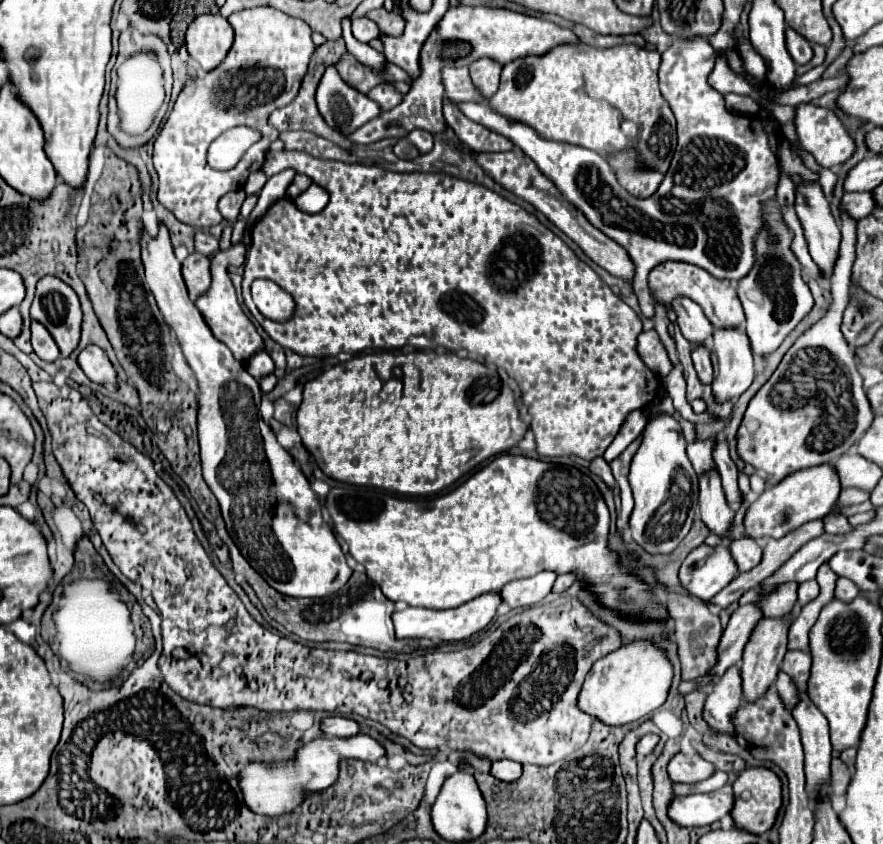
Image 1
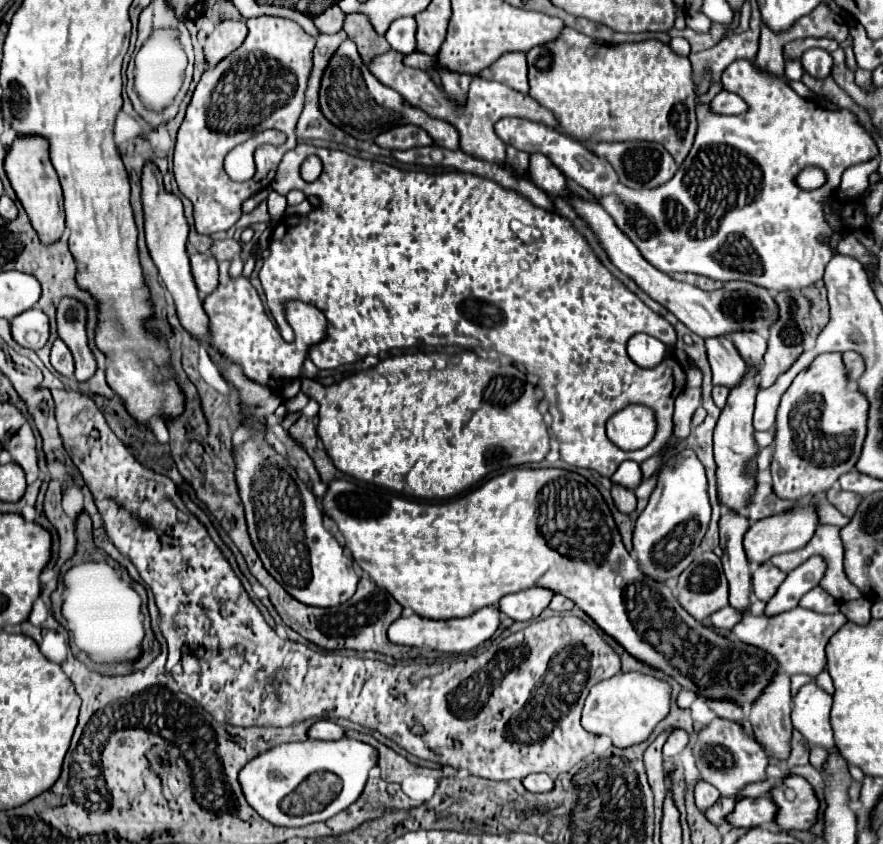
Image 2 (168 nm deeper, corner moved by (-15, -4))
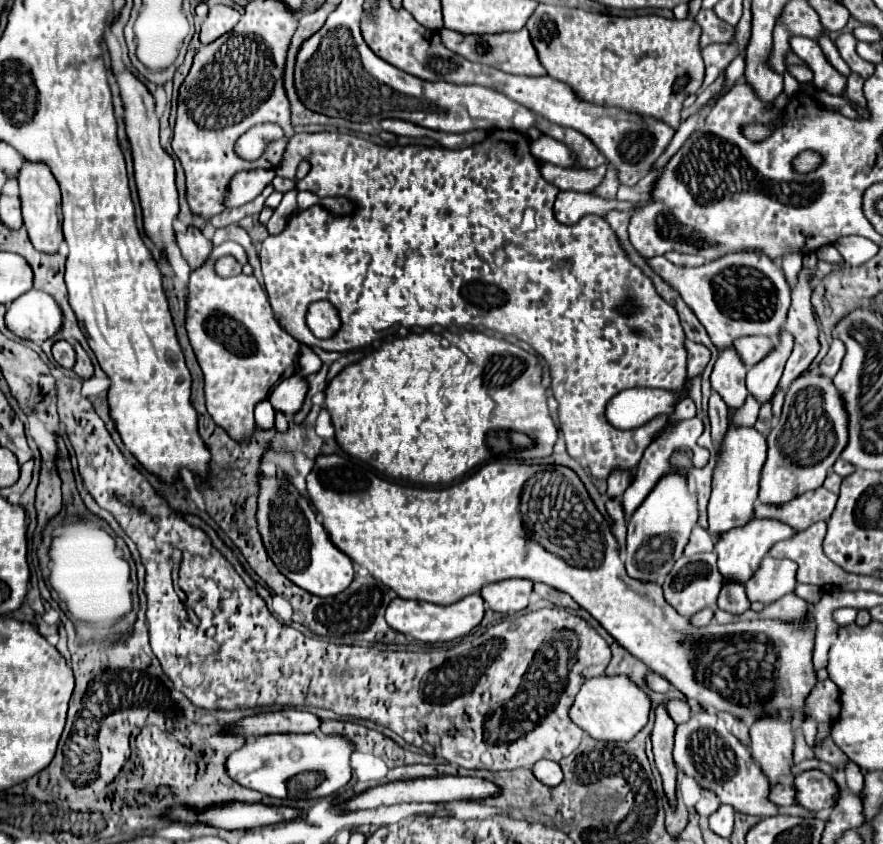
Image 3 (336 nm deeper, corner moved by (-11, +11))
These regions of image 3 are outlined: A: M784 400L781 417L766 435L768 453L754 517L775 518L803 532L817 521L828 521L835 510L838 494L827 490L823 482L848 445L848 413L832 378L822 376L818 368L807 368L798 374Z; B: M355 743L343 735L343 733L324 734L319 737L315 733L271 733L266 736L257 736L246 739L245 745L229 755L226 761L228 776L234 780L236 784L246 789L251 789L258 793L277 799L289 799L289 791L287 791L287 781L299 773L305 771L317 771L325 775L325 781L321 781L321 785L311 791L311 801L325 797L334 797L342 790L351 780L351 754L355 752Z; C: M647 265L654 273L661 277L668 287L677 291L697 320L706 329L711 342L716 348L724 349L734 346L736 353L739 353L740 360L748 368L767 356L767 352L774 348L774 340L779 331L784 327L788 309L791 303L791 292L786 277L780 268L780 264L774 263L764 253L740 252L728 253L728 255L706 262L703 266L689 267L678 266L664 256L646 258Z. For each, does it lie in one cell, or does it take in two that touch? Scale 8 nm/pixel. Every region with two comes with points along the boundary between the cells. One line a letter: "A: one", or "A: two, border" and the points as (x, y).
A: two, border (822, 486), (806, 490), (784, 503), (758, 502)
B: one
C: two, border (774, 339), (768, 335), (743, 335), (733, 342), (734, 345)

